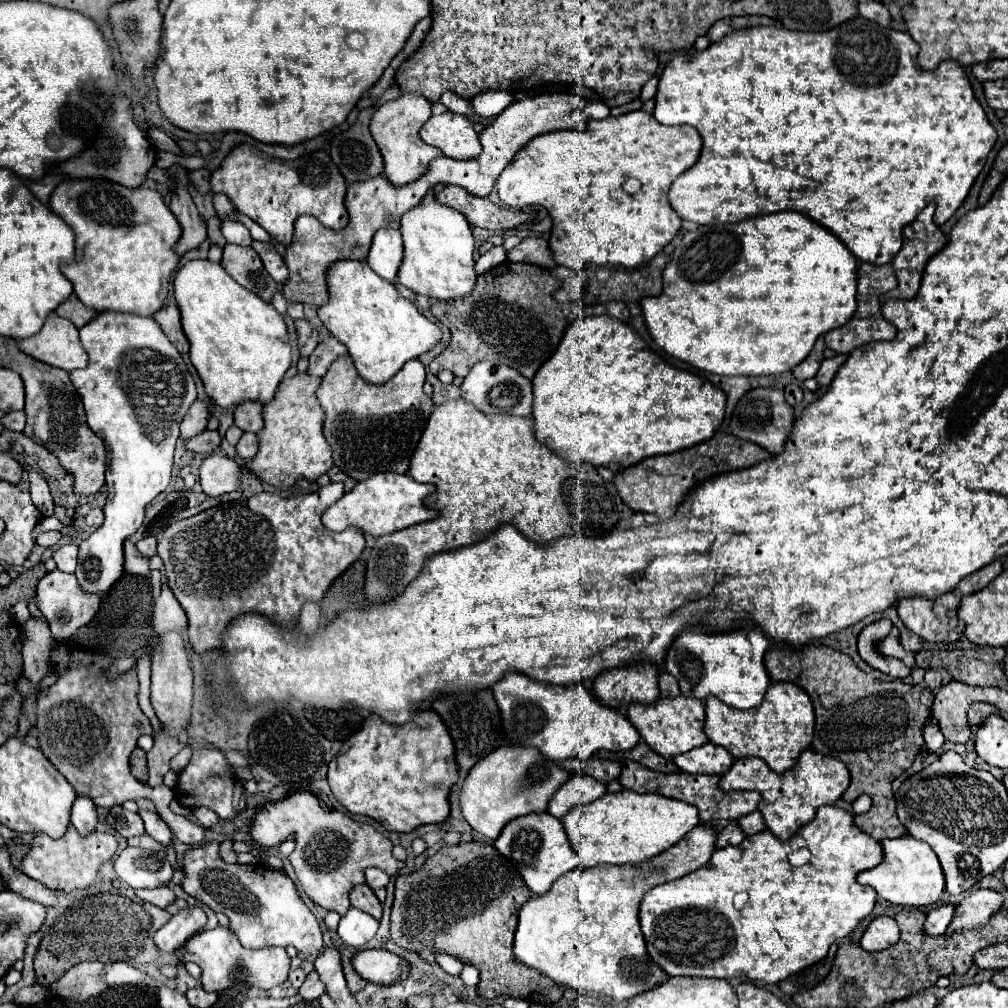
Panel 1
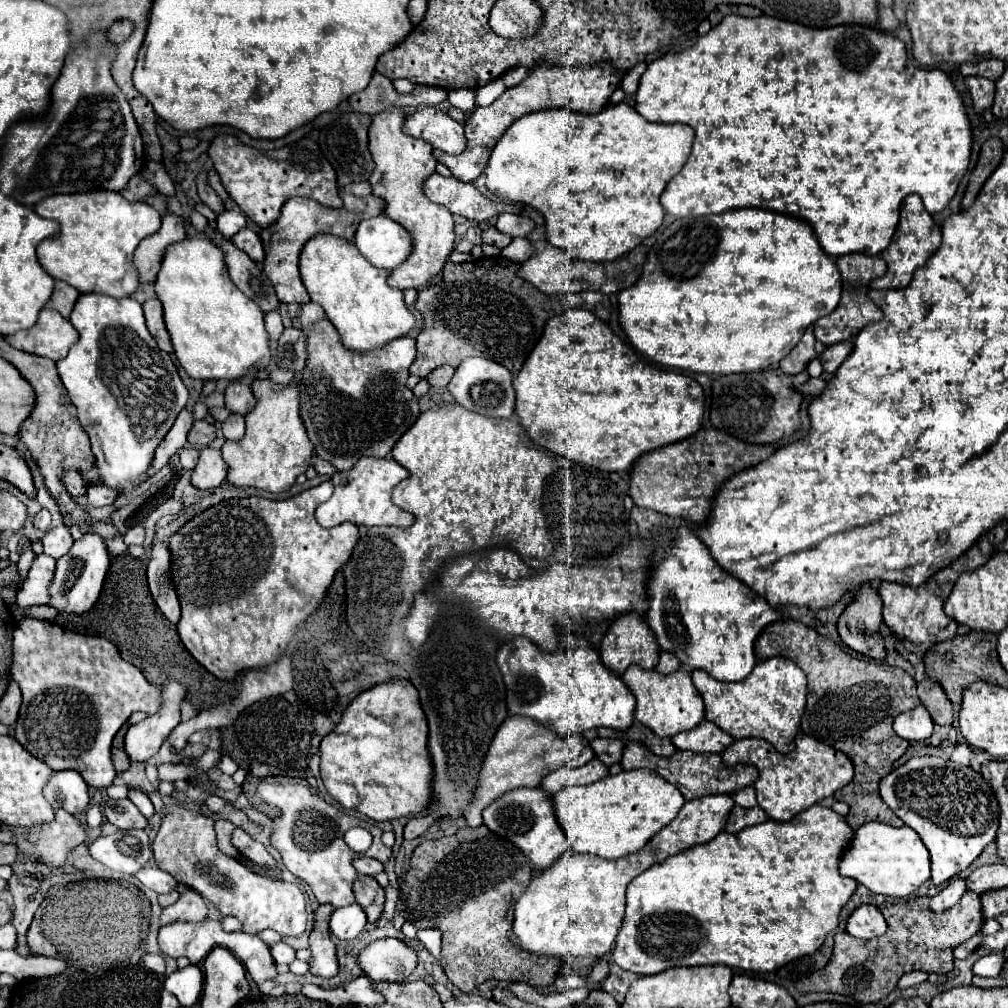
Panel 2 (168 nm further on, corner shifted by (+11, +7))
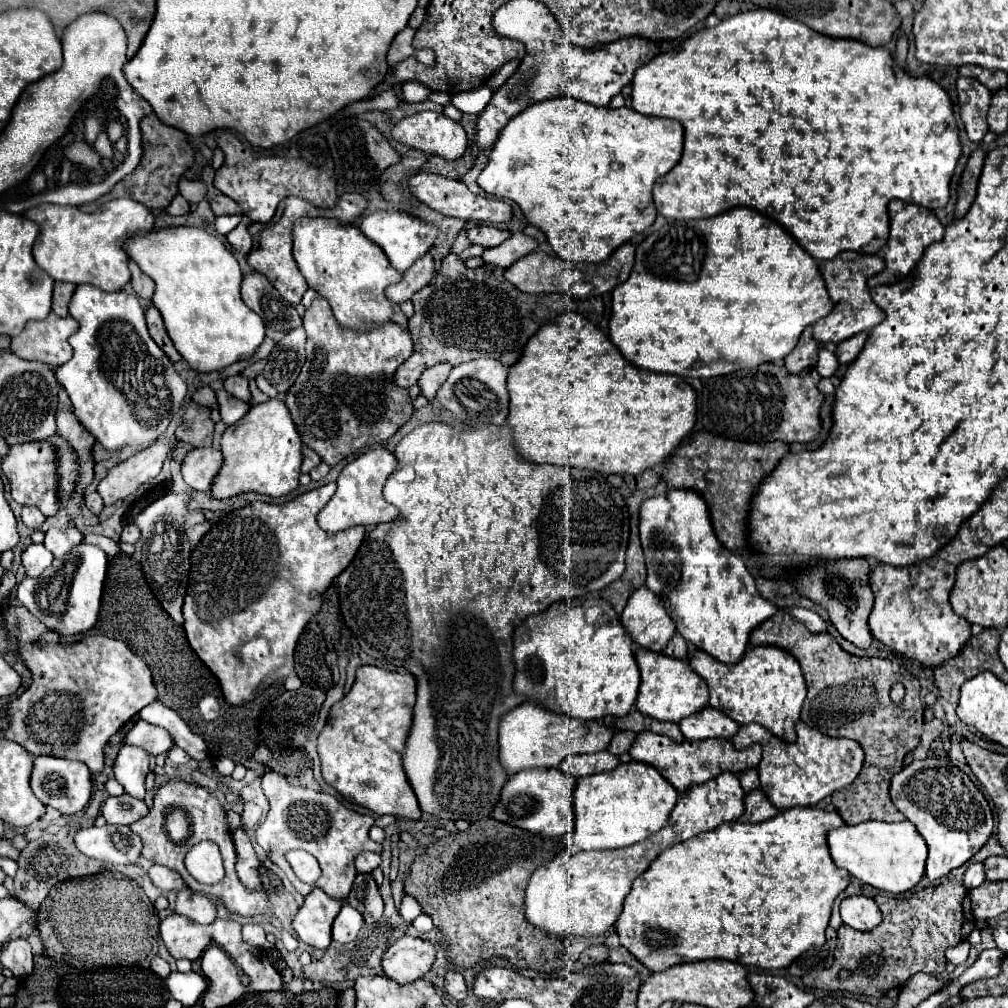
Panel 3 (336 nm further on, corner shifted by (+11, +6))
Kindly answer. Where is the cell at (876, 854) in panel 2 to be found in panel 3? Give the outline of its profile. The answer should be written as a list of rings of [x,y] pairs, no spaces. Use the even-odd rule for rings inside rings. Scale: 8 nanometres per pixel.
[[[877,820],[859,822],[855,826],[845,824],[827,832],[827,844],[831,858],[839,868],[845,868],[851,876],[863,880],[877,890],[903,894],[911,890],[925,874],[927,846],[915,824],[909,820],[891,824]]]

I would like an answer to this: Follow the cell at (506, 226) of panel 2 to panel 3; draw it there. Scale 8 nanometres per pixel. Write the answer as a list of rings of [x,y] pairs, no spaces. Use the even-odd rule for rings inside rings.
[[[515,232],[511,238],[507,238],[503,244],[485,250],[481,254],[485,264],[493,264],[499,268],[507,268],[513,262],[517,262],[519,258],[523,258],[525,254],[531,254],[537,250],[537,242],[529,236],[525,236],[523,232]]]

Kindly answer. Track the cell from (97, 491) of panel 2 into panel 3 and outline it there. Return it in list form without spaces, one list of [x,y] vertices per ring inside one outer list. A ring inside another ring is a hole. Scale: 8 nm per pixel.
[[[159,440],[149,448],[137,452],[129,460],[121,462],[119,466],[115,466],[107,474],[107,478],[99,482],[99,488],[97,488],[105,506],[127,498],[141,484],[153,480],[161,472],[161,466],[169,454],[169,448],[171,444],[167,440]]]

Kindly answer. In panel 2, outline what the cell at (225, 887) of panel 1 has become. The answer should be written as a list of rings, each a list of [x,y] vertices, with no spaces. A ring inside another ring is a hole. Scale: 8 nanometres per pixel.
[[[173,805],[169,813],[163,815],[161,829],[153,841],[153,855],[163,871],[211,901],[221,915],[237,917],[243,925],[243,933],[257,935],[265,929],[275,929],[283,937],[301,937],[305,933],[305,897],[299,887],[283,879],[261,877],[237,859],[221,853],[215,841],[213,819]]]

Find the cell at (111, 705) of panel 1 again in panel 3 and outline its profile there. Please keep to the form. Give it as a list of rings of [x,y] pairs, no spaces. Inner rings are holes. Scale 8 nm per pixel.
[[[85,636],[81,642],[63,646],[49,646],[43,648],[41,644],[33,642],[23,648],[21,652],[27,668],[33,674],[31,686],[15,700],[9,702],[9,726],[3,730],[7,740],[21,744],[29,754],[53,754],[57,758],[81,760],[89,766],[89,770],[101,772],[103,770],[103,746],[107,740],[125,724],[129,722],[139,710],[153,700],[157,700],[157,690],[151,680],[149,666],[137,658],[123,642],[107,636]]]

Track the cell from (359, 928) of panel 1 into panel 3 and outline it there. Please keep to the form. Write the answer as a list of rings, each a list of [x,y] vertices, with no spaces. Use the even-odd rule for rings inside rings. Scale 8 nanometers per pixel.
[[[343,902],[335,922],[333,922],[333,940],[335,942],[341,942],[341,944],[347,944],[347,942],[353,942],[353,938],[359,934],[363,926],[363,918],[361,914],[351,908],[347,902]]]

